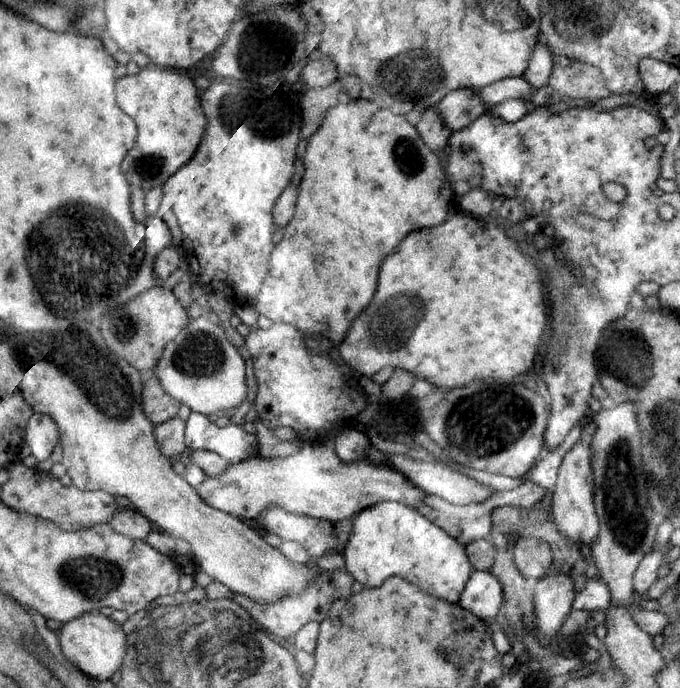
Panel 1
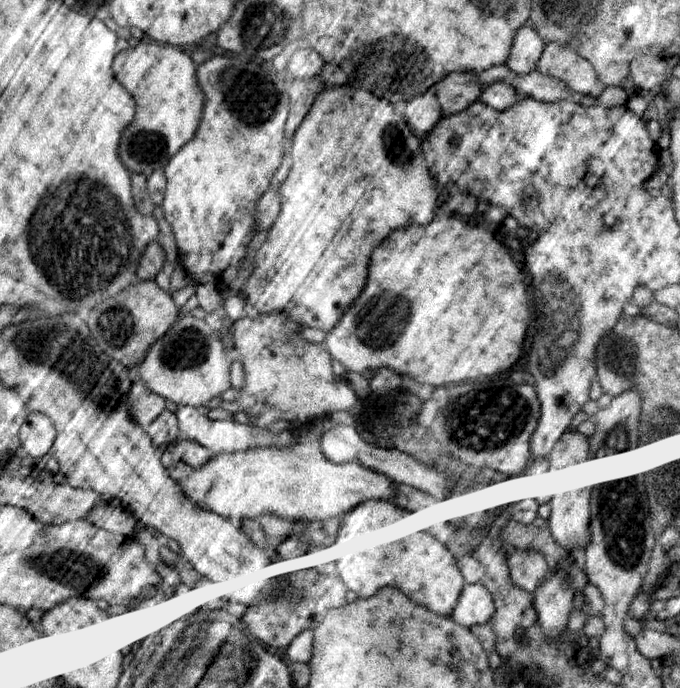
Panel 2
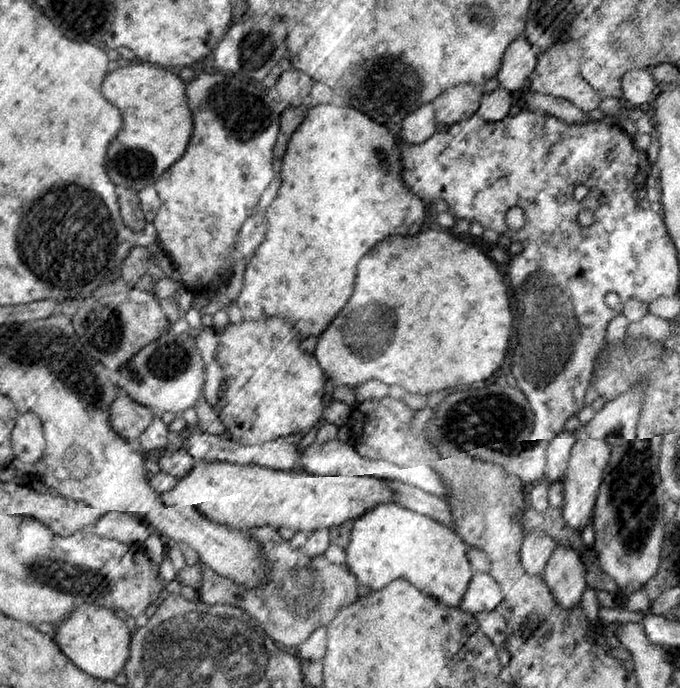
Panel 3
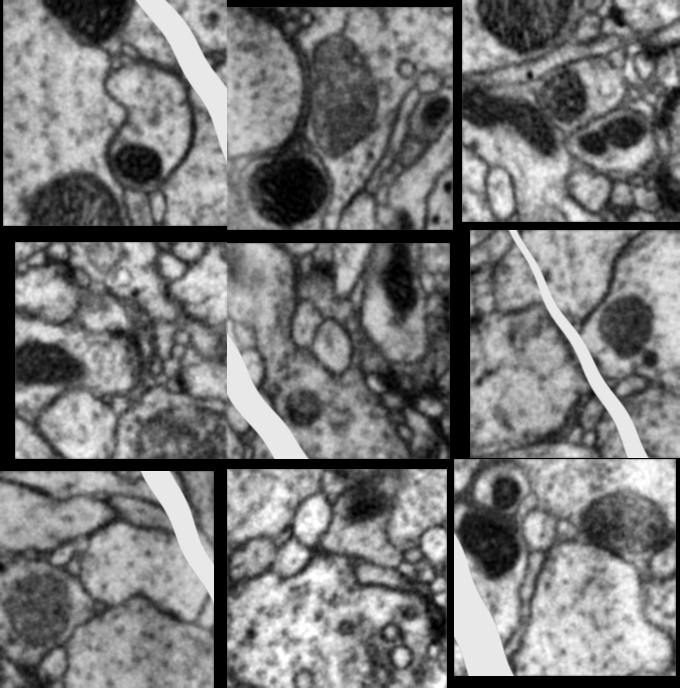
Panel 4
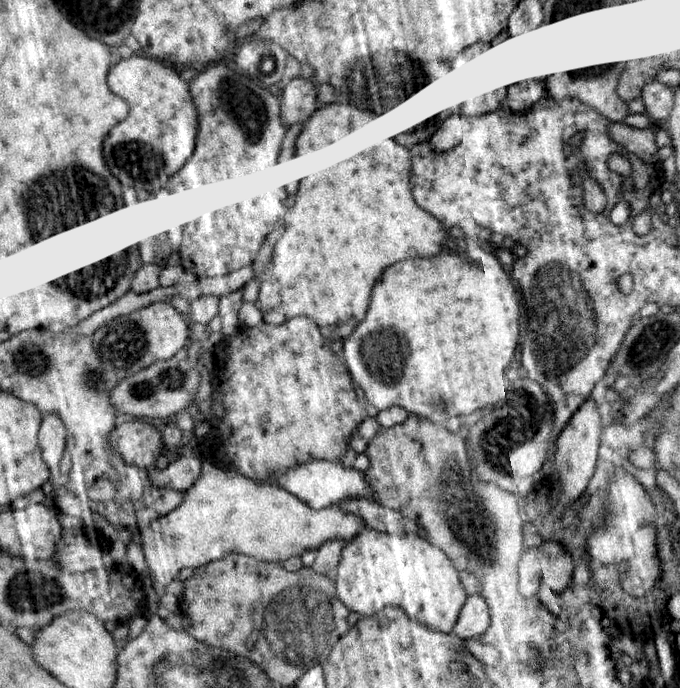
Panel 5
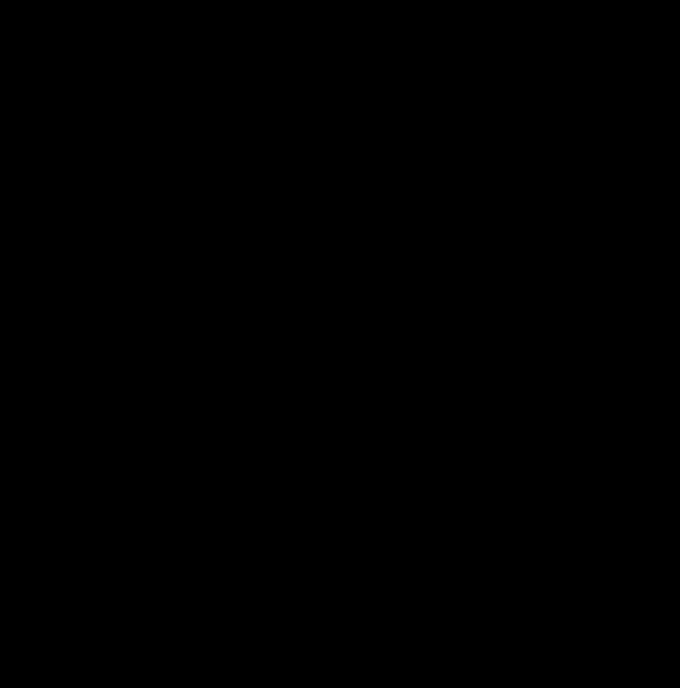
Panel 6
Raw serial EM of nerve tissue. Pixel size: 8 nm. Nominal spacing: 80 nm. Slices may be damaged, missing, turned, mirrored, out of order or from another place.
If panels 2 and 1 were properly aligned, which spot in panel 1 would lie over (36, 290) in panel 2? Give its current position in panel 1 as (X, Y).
(30, 299)

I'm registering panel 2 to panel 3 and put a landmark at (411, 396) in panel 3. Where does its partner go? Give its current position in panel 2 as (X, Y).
(421, 385)

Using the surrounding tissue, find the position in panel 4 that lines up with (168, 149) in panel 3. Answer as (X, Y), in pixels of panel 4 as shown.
(173, 149)

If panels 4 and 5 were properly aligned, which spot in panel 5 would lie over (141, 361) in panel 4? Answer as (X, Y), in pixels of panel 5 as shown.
(143, 594)

